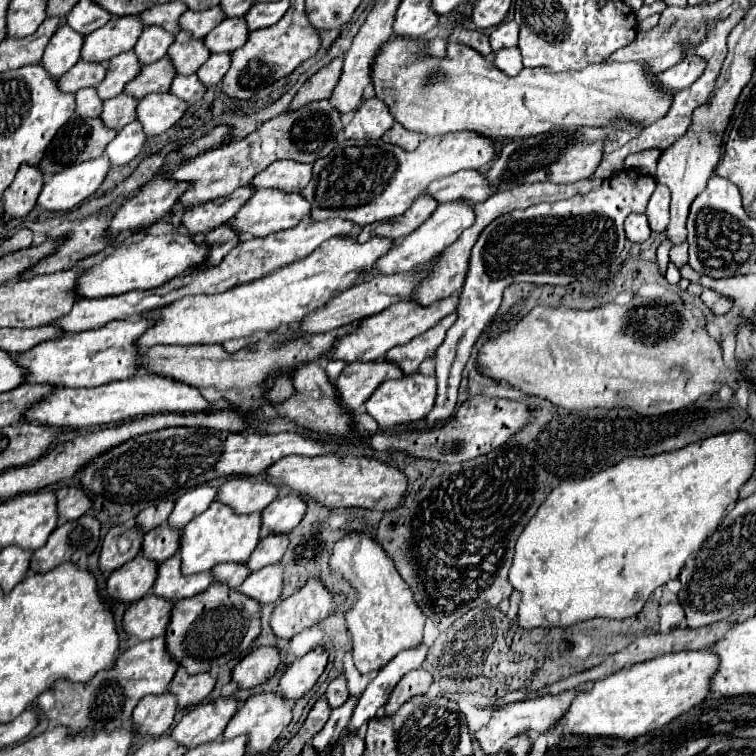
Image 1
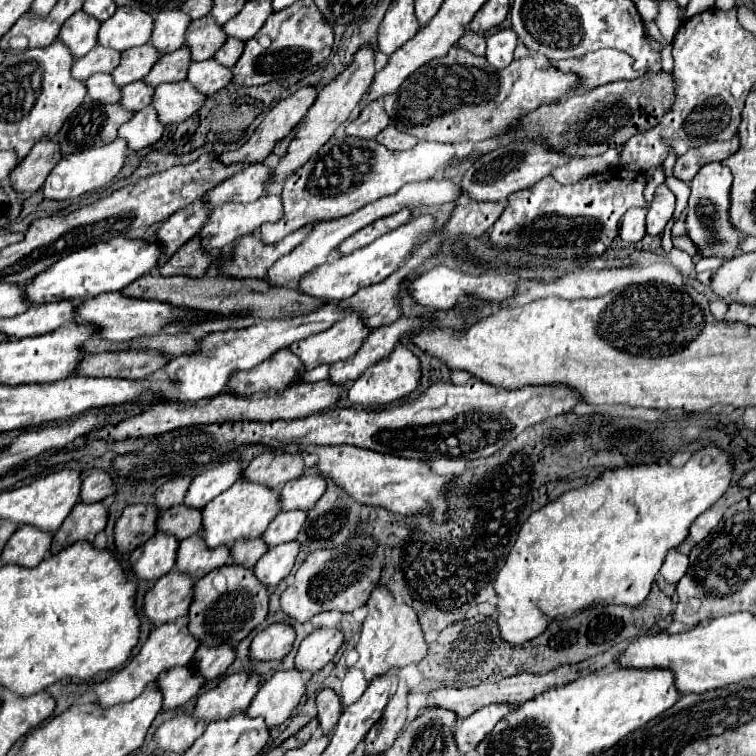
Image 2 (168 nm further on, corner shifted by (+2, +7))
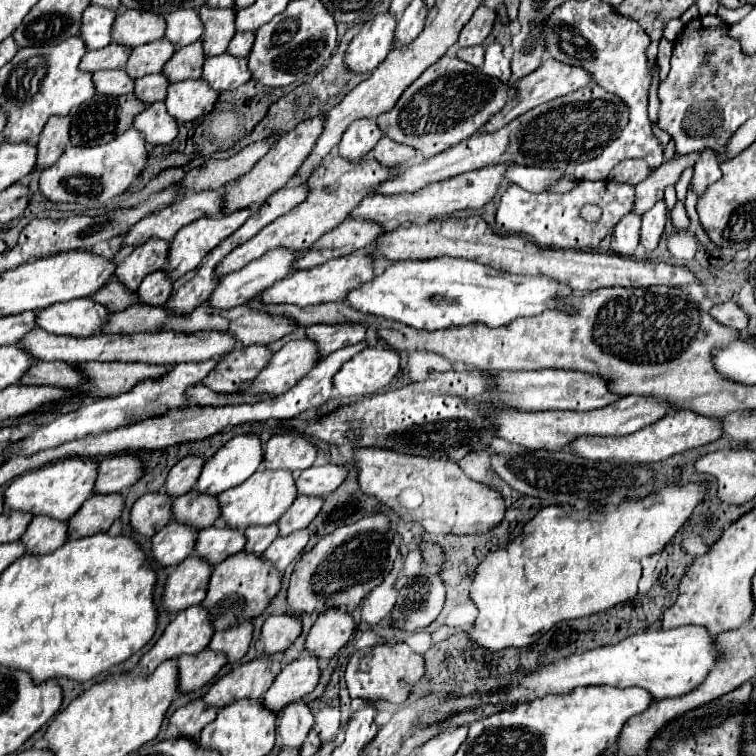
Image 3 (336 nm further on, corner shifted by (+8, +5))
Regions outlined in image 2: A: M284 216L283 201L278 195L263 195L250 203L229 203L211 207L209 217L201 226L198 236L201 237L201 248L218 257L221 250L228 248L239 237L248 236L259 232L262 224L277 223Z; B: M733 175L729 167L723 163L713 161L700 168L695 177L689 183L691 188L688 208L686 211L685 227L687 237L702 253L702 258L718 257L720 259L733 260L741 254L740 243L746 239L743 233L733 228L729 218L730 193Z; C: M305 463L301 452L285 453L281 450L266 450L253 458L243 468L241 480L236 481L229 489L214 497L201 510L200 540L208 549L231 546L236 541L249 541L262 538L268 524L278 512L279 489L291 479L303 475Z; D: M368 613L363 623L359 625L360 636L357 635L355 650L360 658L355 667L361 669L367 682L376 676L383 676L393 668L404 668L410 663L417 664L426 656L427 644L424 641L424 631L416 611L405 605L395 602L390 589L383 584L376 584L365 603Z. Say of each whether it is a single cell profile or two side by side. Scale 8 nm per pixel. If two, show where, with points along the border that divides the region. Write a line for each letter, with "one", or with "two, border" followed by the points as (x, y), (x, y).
A: one
B: one
C: two, border (241, 480), (263, 484), (277, 491)
D: one

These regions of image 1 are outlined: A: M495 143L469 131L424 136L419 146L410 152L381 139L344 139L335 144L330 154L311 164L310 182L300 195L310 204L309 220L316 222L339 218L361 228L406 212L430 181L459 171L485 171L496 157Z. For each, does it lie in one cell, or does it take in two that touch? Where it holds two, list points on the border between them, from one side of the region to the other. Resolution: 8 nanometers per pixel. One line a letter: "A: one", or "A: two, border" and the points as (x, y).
A: one

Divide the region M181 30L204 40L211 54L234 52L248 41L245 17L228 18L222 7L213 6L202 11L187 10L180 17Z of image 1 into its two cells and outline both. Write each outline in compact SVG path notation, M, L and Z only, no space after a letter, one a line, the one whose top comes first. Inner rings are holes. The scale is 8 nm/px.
M213 6L202 11L187 10L180 17L181 30L191 32L194 38L204 39L227 18L222 7Z
M245 17L226 18L205 36L204 44L211 54L234 52L248 41L250 35Z

